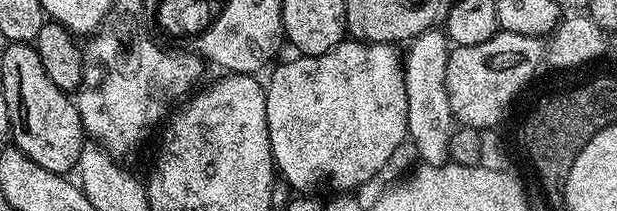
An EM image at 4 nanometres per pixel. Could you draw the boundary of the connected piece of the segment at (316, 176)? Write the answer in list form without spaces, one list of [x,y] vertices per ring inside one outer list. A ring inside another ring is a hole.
[[[353,39],[343,40],[332,51],[324,55],[308,57],[305,55],[294,55],[291,61],[286,61],[270,77],[270,82],[265,82],[266,90],[266,118],[268,119],[268,139],[270,140],[270,150],[274,156],[274,167],[279,178],[282,177],[294,189],[299,189],[299,194],[306,195],[309,189],[314,189],[317,185],[322,185],[330,177],[330,185],[334,191],[358,191],[365,181],[370,181],[382,168],[386,161],[394,157],[394,152],[407,140],[406,132],[406,88],[402,79],[402,57],[399,50],[394,45],[367,45],[365,41]]]

